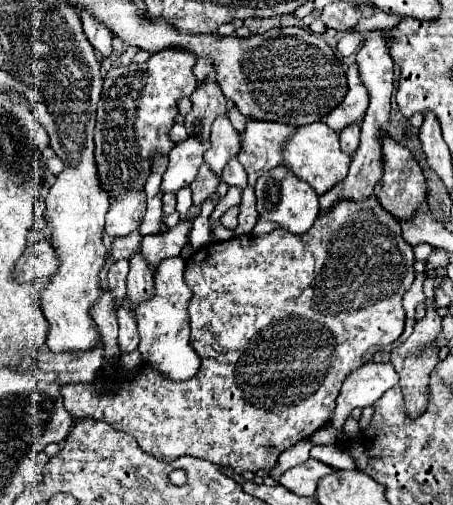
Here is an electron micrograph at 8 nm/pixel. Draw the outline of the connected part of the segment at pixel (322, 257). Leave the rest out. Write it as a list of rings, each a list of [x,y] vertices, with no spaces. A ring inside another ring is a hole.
[[[375,198],[337,200],[327,210],[327,214],[321,214],[315,220],[315,224],[311,226],[311,230],[305,234],[291,234],[283,228],[277,228],[277,230],[263,234],[263,236],[243,234],[243,236],[235,236],[235,238],[225,240],[225,242],[207,244],[187,260],[187,268],[185,268],[187,286],[193,292],[193,298],[191,298],[189,308],[187,308],[189,318],[191,318],[191,346],[201,358],[201,368],[199,368],[197,376],[187,380],[187,382],[173,382],[171,384],[171,380],[165,380],[153,368],[149,368],[147,364],[141,364],[135,380],[125,380],[119,374],[117,366],[103,366],[99,376],[103,376],[105,380],[111,380],[111,382],[115,378],[115,390],[111,394],[99,394],[99,392],[95,392],[95,384],[63,386],[61,394],[65,400],[65,408],[73,418],[87,418],[89,416],[95,420],[103,420],[103,422],[111,424],[115,430],[121,430],[121,432],[135,436],[139,446],[145,452],[149,452],[161,460],[175,460],[175,458],[187,454],[193,458],[209,460],[213,464],[231,466],[235,470],[235,474],[241,474],[245,470],[251,470],[251,472],[269,470],[277,462],[277,452],[293,446],[299,440],[309,438],[319,428],[323,428],[331,422],[335,402],[337,402],[337,396],[341,392],[341,384],[345,382],[345,378],[353,370],[363,366],[365,352],[373,346],[391,346],[401,336],[403,326],[405,326],[405,312],[401,306],[401,298],[411,288],[411,284],[415,280],[413,264],[415,264],[413,246],[403,240],[397,218],[391,216]]]

